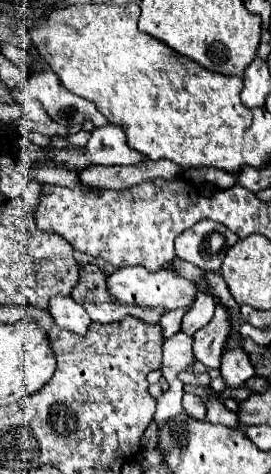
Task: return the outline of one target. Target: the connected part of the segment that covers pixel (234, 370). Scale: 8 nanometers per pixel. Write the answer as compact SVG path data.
M231 347L231 351L225 351L221 357L221 377L227 381L227 385L241 387L247 379L255 375L251 361L247 359L247 351L243 347Z

